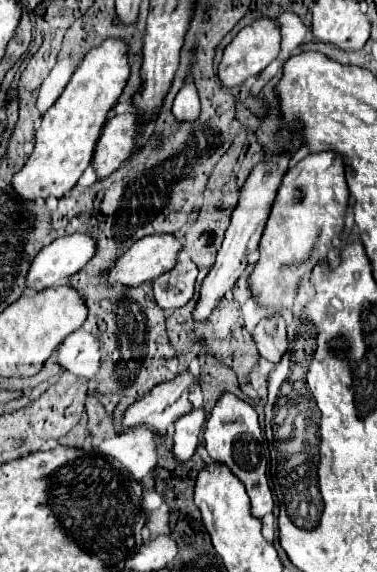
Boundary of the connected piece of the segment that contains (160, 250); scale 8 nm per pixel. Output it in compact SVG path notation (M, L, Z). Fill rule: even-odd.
M151 234L137 240L111 268L109 284L135 288L155 280L177 264L183 242L173 234Z

